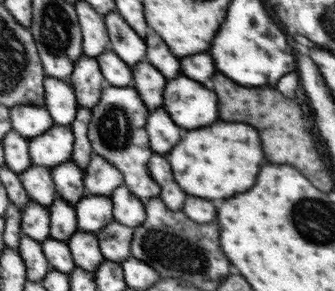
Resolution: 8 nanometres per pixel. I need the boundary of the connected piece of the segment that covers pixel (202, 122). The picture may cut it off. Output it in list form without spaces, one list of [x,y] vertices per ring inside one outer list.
[[[185,76],[169,80],[165,110],[171,114],[177,126],[183,126],[187,130],[209,126],[219,118],[215,92]]]

